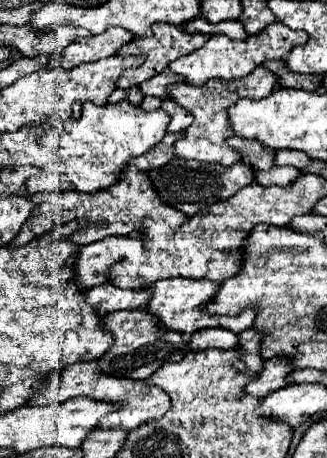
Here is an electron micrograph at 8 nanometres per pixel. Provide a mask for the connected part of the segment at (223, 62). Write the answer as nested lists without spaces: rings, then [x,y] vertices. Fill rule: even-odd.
[[[275,21],[263,33],[251,35],[245,41],[231,41],[229,37],[213,35],[213,37],[209,37],[209,41],[199,51],[193,51],[191,55],[185,55],[183,59],[177,59],[175,63],[169,65],[169,69],[173,73],[183,75],[191,85],[203,85],[213,77],[229,81],[229,79],[249,75],[255,67],[259,67],[267,59],[283,59],[285,61],[287,55],[291,53],[291,49],[297,47],[297,45],[307,43],[307,39],[309,39],[309,35],[305,31],[295,31],[295,29],[289,29],[287,25]]]

